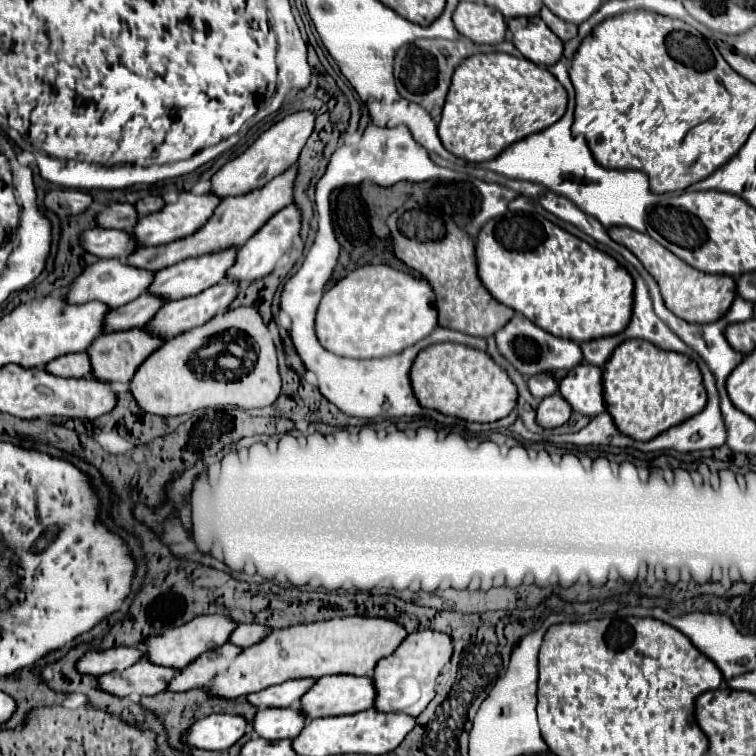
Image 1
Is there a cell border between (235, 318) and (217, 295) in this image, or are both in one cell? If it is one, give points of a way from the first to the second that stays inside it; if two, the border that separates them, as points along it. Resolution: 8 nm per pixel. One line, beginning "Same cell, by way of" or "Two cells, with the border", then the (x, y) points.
Two cells, with the border (166, 340), (174, 337), (176, 334), (179, 335), (179, 333), (184, 333), (201, 326), (215, 315), (224, 313), (231, 308)

